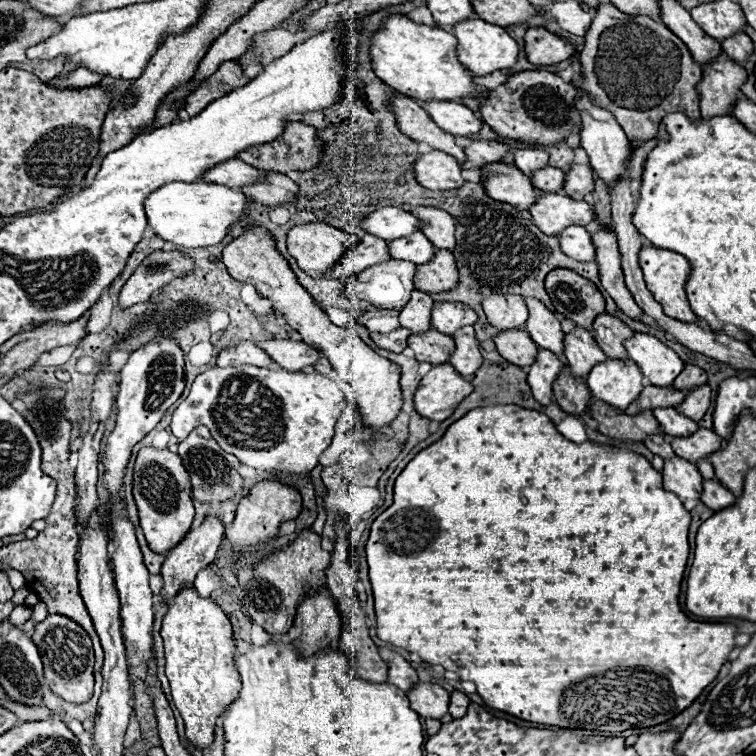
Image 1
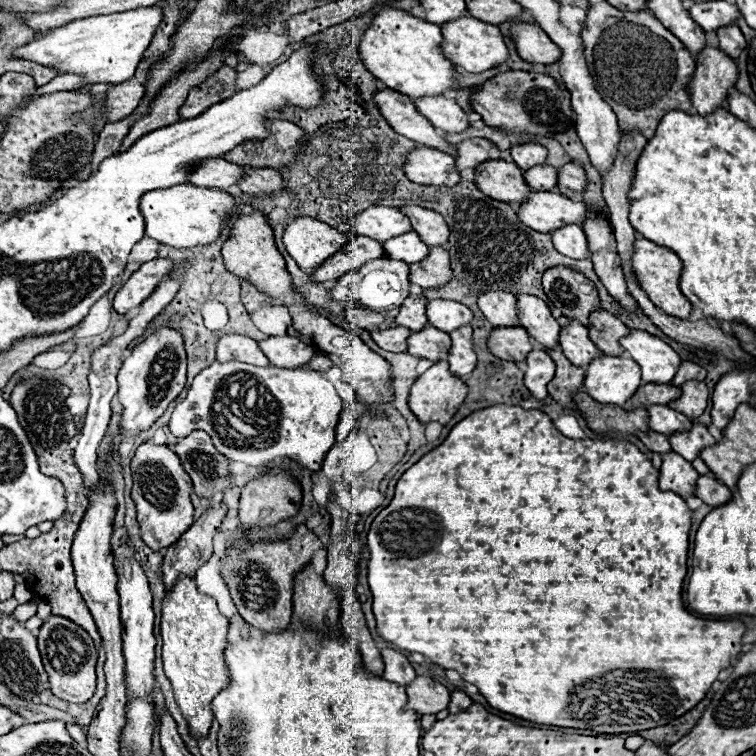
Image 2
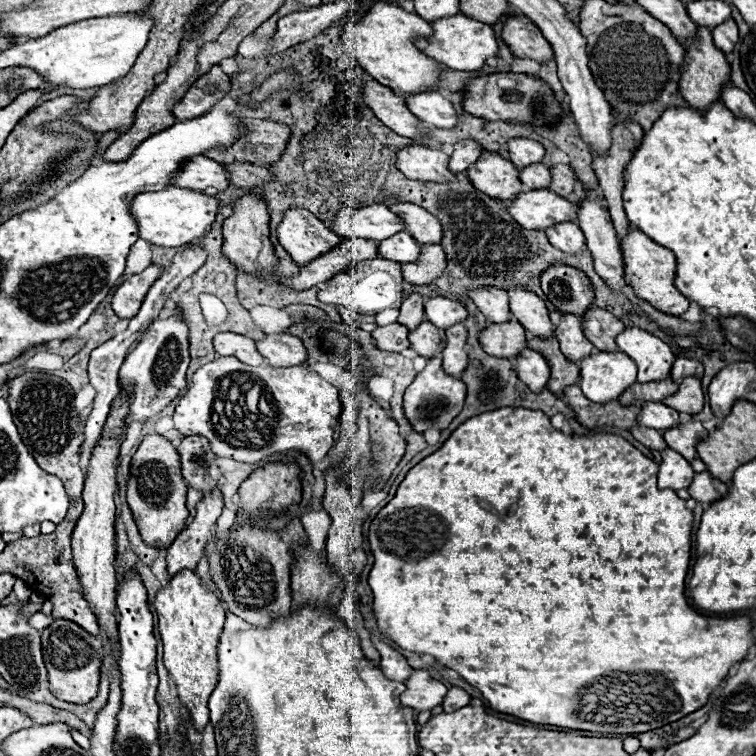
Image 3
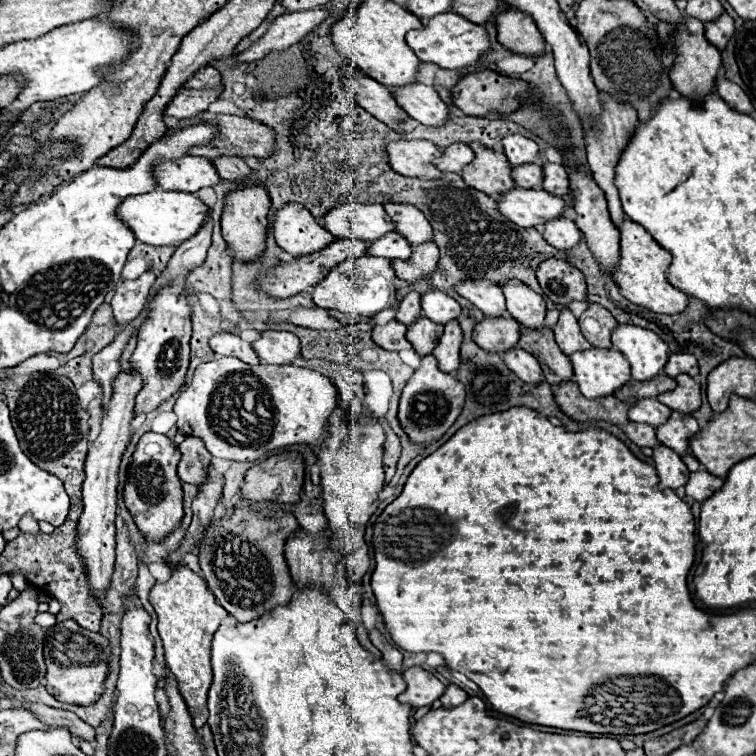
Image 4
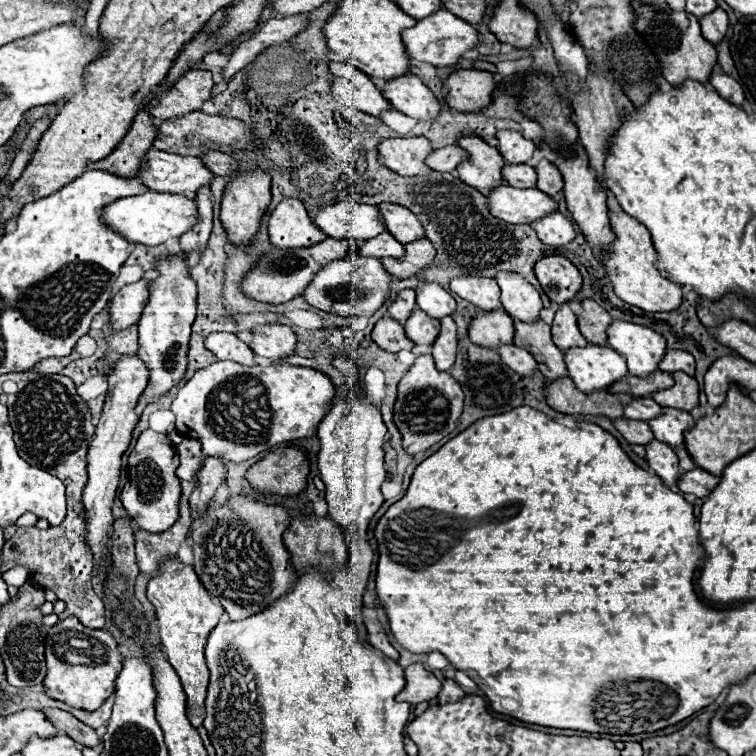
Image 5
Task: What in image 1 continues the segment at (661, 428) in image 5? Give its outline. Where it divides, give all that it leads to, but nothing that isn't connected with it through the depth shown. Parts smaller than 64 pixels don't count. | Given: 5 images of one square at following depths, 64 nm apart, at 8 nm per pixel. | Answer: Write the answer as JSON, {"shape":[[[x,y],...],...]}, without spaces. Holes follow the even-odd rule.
{"shape":[[[700,428],[698,432],[694,432],[692,436],[686,438],[674,438],[672,440],[672,448],[676,452],[676,456],[696,464],[698,460],[710,456],[710,452],[716,452],[722,448],[722,438],[716,436],[712,430],[704,430]]]}

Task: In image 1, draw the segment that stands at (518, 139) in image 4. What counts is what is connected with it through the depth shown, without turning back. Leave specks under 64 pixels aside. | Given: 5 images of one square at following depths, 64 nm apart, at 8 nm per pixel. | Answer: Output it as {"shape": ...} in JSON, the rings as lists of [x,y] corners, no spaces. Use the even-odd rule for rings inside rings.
{"shape":[[[540,146],[516,148],[514,160],[516,160],[516,168],[520,168],[526,176],[532,176],[534,170],[542,170],[548,166],[548,154]]]}

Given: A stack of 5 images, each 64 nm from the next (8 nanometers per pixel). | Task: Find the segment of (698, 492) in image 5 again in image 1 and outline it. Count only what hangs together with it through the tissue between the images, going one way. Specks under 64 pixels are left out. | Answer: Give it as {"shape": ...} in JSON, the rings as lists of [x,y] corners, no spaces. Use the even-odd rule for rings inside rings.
{"shape":[[[704,480],[702,502],[704,502],[708,508],[712,508],[714,512],[718,512],[718,510],[734,504],[734,500],[736,500],[736,496],[734,496],[728,488],[724,488],[722,484],[718,484],[718,482],[714,482],[714,480]]]}

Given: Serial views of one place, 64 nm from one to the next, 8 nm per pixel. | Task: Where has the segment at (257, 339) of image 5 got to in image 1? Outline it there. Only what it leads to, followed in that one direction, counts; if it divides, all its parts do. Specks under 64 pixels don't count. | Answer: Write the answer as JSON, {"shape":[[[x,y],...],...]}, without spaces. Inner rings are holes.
{"shape":[[[268,340],[260,346],[270,354],[270,358],[278,366],[286,370],[304,370],[308,366],[314,366],[322,358],[316,348],[294,340]]]}

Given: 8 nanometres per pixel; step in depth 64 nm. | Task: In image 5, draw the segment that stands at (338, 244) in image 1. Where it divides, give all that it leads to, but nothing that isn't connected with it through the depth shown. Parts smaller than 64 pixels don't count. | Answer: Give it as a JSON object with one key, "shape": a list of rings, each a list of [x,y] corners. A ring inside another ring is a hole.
{"shape":[[[286,198],[276,206],[268,220],[268,234],[272,244],[284,250],[308,248],[328,238],[314,226],[304,204],[296,198]]]}

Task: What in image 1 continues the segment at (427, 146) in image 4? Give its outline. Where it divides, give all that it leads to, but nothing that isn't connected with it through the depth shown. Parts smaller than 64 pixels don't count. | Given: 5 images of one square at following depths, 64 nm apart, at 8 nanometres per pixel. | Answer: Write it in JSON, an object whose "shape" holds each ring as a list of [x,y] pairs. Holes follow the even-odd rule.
{"shape":[[[430,150],[416,160],[416,180],[430,190],[454,190],[466,180],[462,178],[460,164],[438,150]]]}

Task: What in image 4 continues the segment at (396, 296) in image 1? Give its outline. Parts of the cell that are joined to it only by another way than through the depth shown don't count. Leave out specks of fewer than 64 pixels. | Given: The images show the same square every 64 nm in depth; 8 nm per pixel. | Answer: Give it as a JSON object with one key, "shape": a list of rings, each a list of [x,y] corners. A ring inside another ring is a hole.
{"shape":[[[364,256],[364,258],[352,258],[342,264],[338,264],[334,270],[330,270],[310,292],[320,308],[340,310],[340,312],[354,312],[358,316],[372,318],[380,310],[396,306],[396,294],[394,294],[394,280],[396,272],[390,266],[388,258],[376,258],[376,256]]]}

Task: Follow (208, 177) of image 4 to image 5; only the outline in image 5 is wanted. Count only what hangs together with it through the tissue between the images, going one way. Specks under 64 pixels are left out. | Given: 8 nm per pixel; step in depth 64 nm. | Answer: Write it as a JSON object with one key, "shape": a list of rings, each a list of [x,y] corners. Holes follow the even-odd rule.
{"shape":[[[150,148],[140,164],[140,176],[144,180],[144,184],[150,190],[156,192],[170,192],[170,194],[182,194],[182,192],[198,192],[202,186],[210,186],[210,182],[214,180],[214,174],[202,164],[200,158],[196,156],[178,156],[178,154],[170,154],[170,152],[162,152],[162,150],[154,150]]]}

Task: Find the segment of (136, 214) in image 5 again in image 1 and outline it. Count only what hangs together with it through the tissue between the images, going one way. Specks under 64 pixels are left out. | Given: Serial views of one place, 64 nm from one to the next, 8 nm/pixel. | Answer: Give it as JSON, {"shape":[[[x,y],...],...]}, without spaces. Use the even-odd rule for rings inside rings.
{"shape":[[[170,182],[146,198],[148,224],[166,242],[184,248],[206,248],[224,240],[232,224],[246,218],[250,200],[242,190],[232,190],[222,184],[210,182]]]}

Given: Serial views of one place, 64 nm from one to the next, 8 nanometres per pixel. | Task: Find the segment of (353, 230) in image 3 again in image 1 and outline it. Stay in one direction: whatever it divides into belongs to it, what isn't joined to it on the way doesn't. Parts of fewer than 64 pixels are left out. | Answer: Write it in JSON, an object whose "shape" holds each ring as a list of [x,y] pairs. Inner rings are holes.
{"shape":[[[386,206],[368,214],[362,226],[366,232],[390,242],[394,238],[404,238],[406,234],[420,232],[422,220],[418,220],[414,214],[400,210],[396,206]]]}

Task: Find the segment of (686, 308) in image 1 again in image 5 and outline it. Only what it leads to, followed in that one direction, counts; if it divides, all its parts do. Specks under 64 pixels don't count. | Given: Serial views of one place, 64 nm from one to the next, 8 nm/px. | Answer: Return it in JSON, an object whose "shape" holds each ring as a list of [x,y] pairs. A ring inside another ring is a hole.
{"shape":[[[610,212],[610,224],[616,234],[616,242],[614,242],[614,248],[602,258],[602,264],[606,268],[606,274],[612,282],[612,286],[614,286],[614,292],[624,302],[634,304],[648,312],[658,312],[658,310],[670,312],[670,310],[680,308],[680,304],[682,304],[680,286],[662,278],[658,268],[654,266],[658,252],[652,244],[650,232],[642,224],[638,224],[638,220],[630,218],[626,212],[620,212],[620,214]]]}

